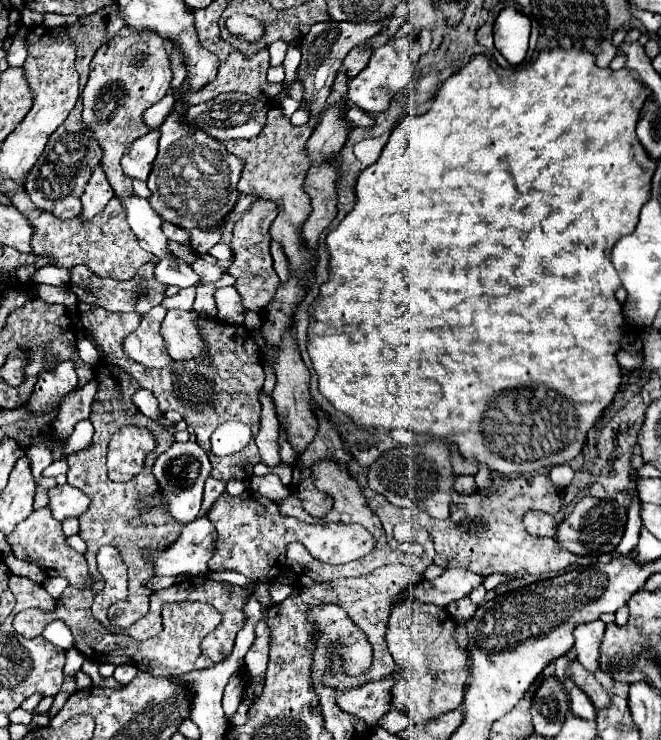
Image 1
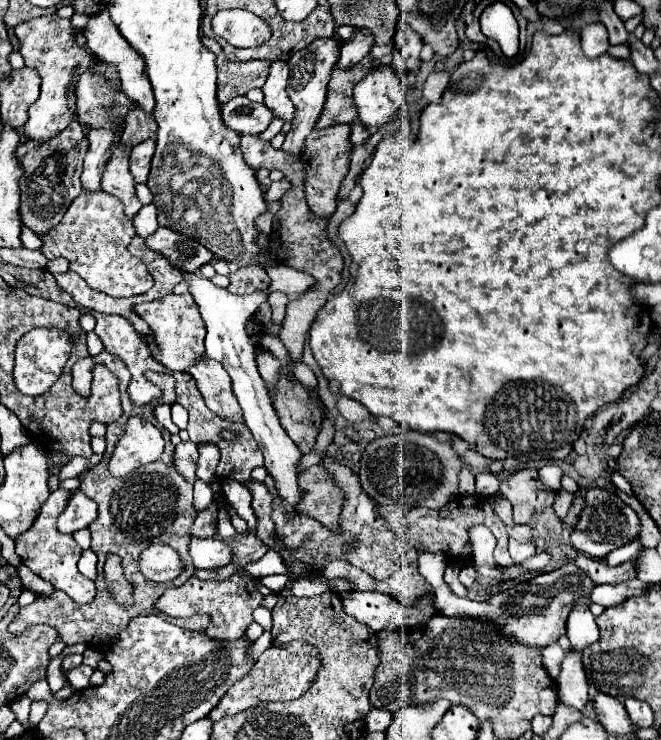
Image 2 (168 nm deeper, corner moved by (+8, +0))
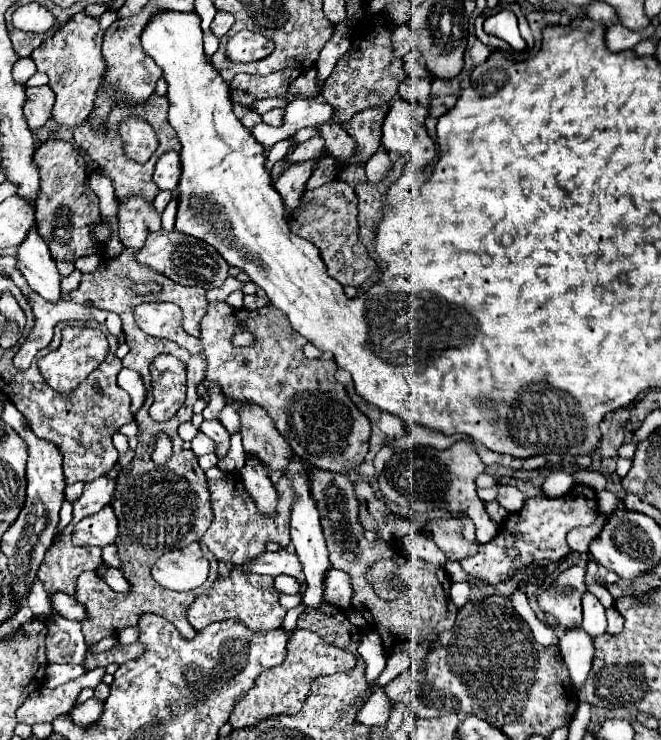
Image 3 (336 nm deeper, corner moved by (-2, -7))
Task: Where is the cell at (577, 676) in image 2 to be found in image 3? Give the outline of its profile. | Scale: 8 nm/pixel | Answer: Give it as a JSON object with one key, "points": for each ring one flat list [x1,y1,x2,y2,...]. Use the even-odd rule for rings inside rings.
{"points":[[582,627,564,629,560,635,560,653,568,665,574,687,580,689,594,659,594,639,590,639,590,635,582,631]]}

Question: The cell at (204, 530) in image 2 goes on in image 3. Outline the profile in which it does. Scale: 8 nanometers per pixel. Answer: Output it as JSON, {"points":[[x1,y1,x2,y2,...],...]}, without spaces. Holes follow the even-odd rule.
{"points":[[238,473,218,481,208,481,214,521,204,533,202,543,208,545,218,561,228,565,244,565,262,555,266,551,266,543,270,541,286,541,284,547,290,545,290,503,294,503,294,491,290,491,290,481,286,477,280,477,280,481,274,483,274,489,278,491,278,507,276,515,268,517,258,511,254,499,250,499,250,493,242,487,242,477]]}

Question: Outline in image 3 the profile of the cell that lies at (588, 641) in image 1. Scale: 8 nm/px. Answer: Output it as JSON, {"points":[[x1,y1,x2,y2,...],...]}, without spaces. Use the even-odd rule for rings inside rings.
{"points":[[586,591,586,595,582,595,582,607,584,607,582,627,586,629,586,633,590,637,598,637,598,635,606,633,606,613,604,613,606,609,590,591]]}

